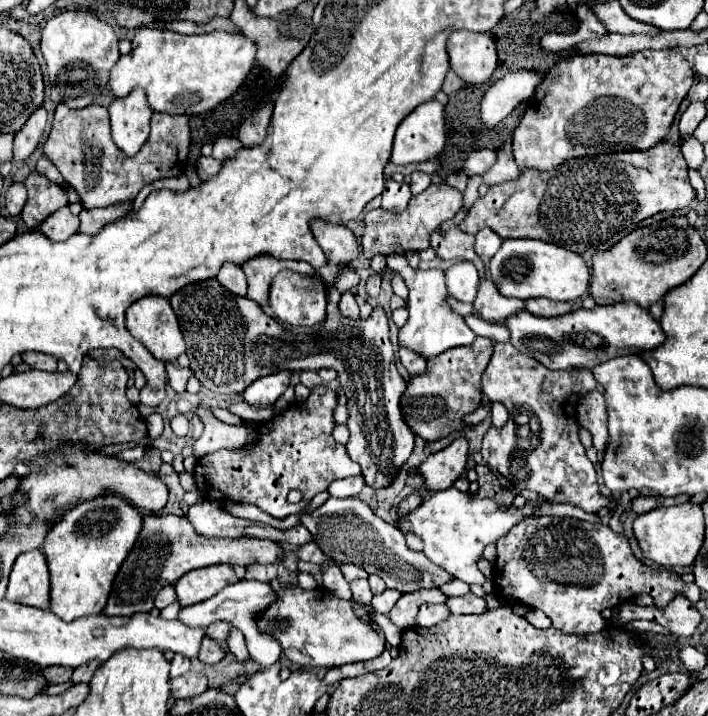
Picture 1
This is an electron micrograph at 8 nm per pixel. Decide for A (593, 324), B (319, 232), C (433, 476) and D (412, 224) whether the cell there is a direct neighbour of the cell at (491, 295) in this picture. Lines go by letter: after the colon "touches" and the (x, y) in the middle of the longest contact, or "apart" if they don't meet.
A: touches (512, 314)
B: apart
C: apart
D: apart

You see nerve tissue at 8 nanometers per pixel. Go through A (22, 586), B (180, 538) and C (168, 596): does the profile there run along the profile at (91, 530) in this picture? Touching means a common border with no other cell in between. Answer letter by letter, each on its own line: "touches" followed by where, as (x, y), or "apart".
A: touches (49, 575)
B: touches (121, 565)
C: apart

